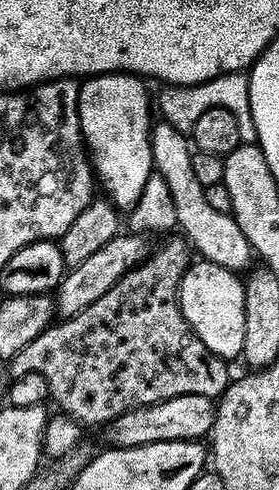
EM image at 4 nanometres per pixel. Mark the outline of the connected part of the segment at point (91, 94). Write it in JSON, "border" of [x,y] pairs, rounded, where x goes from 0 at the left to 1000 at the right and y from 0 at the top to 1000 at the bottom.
{"border":[[[380,147],[369,155],[326,155],[294,161],[283,171],[283,208],[276,222],[283,224],[283,257],[290,259],[290,278],[305,286],[312,316],[326,329],[326,341],[341,353],[344,365],[376,382],[373,398],[405,414],[409,424],[423,429],[459,429],[484,420],[484,412],[498,412],[498,396],[513,392],[513,380],[527,376],[527,363],[552,357],[548,316],[541,314],[541,290],[534,273],[541,267],[541,243],[534,245],[534,212],[541,220],[541,196],[534,204],[534,188],[520,182],[523,165],[502,155],[480,155],[459,147]]]}

